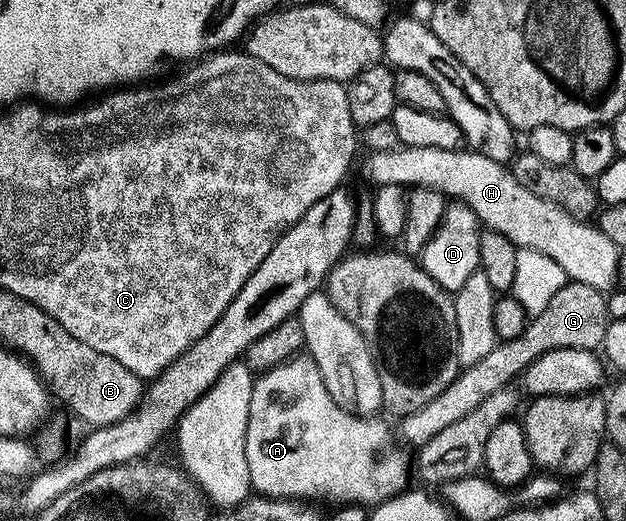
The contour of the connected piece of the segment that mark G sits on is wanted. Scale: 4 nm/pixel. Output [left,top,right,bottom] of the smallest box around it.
[398,281,607,449]

